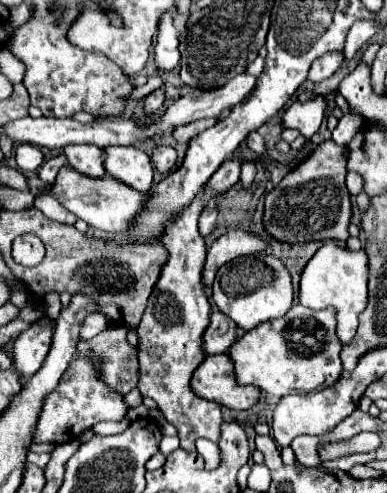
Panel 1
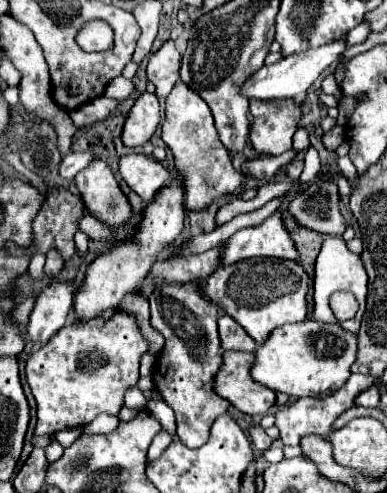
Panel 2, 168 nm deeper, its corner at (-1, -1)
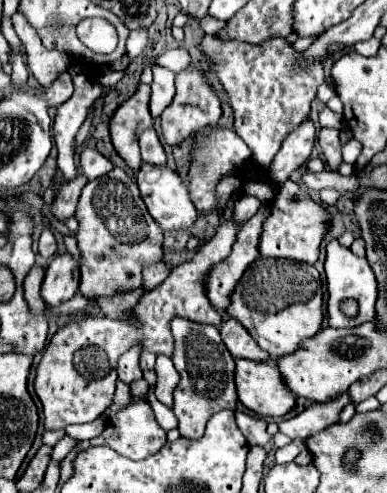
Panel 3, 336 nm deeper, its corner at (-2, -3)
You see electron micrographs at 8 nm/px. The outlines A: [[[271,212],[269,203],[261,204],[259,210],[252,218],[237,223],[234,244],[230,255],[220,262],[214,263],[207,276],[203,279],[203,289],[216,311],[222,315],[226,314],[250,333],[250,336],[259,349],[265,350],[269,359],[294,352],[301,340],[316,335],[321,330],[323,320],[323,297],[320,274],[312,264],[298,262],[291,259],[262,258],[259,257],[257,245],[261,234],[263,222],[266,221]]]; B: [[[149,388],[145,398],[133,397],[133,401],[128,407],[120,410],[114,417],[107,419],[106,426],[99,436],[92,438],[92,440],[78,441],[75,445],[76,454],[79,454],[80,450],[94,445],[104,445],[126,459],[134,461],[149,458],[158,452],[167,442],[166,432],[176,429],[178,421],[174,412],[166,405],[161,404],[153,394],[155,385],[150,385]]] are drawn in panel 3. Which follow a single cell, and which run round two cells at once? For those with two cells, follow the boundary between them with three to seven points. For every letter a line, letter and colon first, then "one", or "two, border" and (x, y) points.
A: two, border (259, 257), (246, 267), (234, 284), (227, 299), (225, 313)
B: two, border (144, 399), (151, 407), (157, 423), (166, 431)

